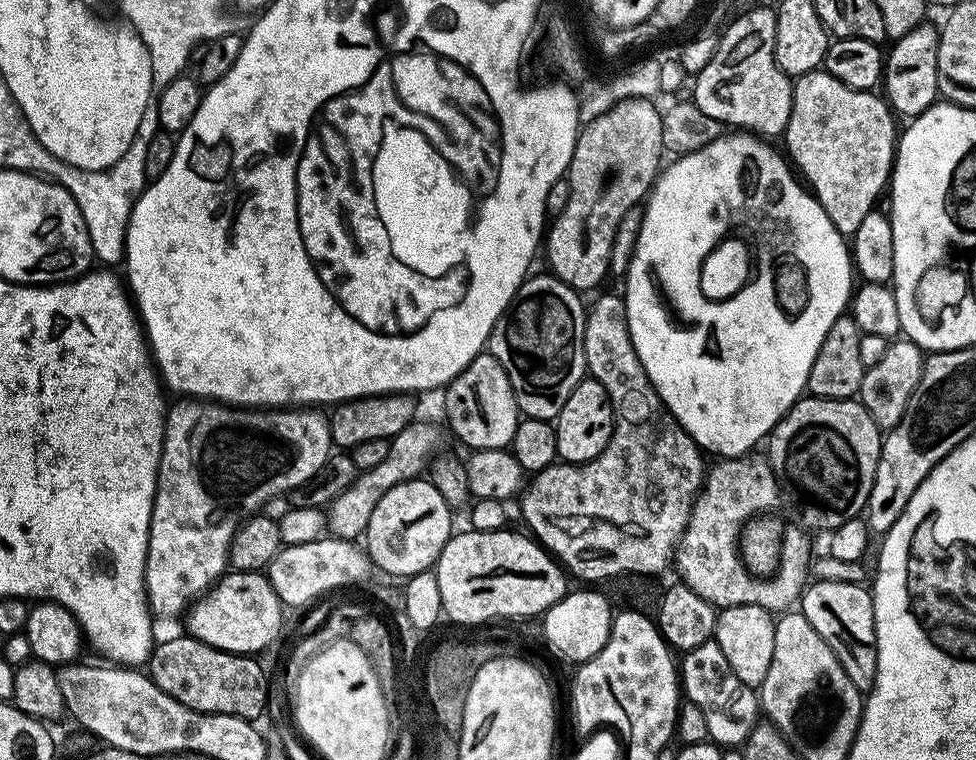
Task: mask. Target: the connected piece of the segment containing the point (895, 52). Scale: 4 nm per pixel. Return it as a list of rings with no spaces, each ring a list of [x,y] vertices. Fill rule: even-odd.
[[[925,22],[923,24],[919,24],[917,28],[914,30],[910,30],[910,34],[906,34],[904,37],[901,38],[901,40],[895,41],[891,46],[892,49],[887,49],[886,52],[886,63],[884,65],[884,71],[882,73],[882,88],[883,91],[886,93],[886,99],[893,111],[893,113],[899,114],[900,112],[904,116],[908,116],[907,118],[915,118],[917,116],[920,116],[926,109],[931,106],[931,104],[937,103],[938,100],[938,93],[940,90],[940,87],[938,86],[938,42],[940,41],[940,33],[937,31],[935,27],[931,28],[931,23]]]

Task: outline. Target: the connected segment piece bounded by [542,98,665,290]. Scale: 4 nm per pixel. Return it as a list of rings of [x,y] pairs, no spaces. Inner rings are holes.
[[[642,98],[618,102],[606,110],[606,114],[598,114],[594,122],[583,125],[576,137],[574,154],[566,173],[570,198],[566,202],[566,210],[562,210],[562,214],[551,221],[542,244],[543,251],[548,251],[551,275],[570,288],[596,288],[603,282],[604,276],[609,275],[610,246],[614,246],[618,222],[622,222],[622,214],[626,214],[626,210],[637,207],[647,197],[661,171],[660,156],[665,155],[662,142],[663,118],[661,109],[656,109],[652,103],[651,99]]]

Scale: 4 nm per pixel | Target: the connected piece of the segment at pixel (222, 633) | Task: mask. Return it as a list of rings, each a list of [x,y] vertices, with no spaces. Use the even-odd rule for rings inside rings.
[[[229,571],[220,577],[186,613],[187,635],[223,652],[260,654],[276,640],[285,609],[264,572]]]

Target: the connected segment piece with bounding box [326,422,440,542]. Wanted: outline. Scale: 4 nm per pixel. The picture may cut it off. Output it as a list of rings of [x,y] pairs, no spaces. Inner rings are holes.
[[[413,422],[406,425],[396,436],[388,441],[390,450],[386,454],[386,458],[378,466],[374,466],[374,470],[366,470],[359,473],[356,480],[350,486],[350,490],[345,490],[343,494],[338,494],[338,498],[334,498],[326,509],[326,528],[329,533],[337,540],[359,541],[361,537],[367,533],[368,523],[370,522],[370,514],[374,514],[374,506],[378,506],[378,502],[382,502],[382,498],[390,490],[394,490],[394,486],[398,486],[407,480],[415,480],[425,475],[426,469],[432,463],[434,457],[440,451],[440,432],[432,424],[419,424]]]

